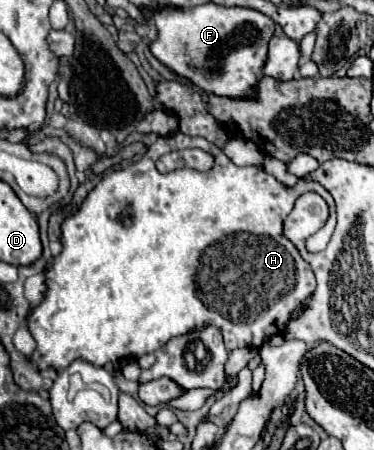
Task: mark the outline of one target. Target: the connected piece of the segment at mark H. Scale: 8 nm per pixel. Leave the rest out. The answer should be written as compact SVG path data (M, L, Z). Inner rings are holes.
M175 133L175 135L167 135L167 137L159 137L143 155L141 161L129 165L127 169L121 171L113 171L109 173L83 201L81 209L67 217L63 223L63 235L61 235L61 243L63 243L63 251L55 257L55 265L51 269L47 269L47 295L45 301L35 307L29 315L29 331L33 335L33 339L37 341L37 349L33 351L33 361L37 363L37 367L43 371L47 367L55 367L55 369L65 369L67 365L71 365L75 359L85 359L89 363L93 363L95 367L103 367L105 363L115 363L121 361L123 357L133 357L139 359L145 353L155 353L159 347L163 347L171 337L179 337L185 335L193 329L203 329L207 325L215 325L225 339L225 347L227 351L233 351L237 347L253 347L259 349L271 335L281 335L287 327L287 321L291 319L293 311L297 311L315 291L315 275L311 265L307 265L307 261L303 261L303 257L299 255L299 251L295 249L293 243L289 243L289 239L283 235L283 221L289 215L289 211L293 209L293 203L299 195L303 195L305 191L315 191L319 193L327 203L329 203L329 217L325 225L314 235L310 236L306 241L306 248L311 253L323 251L329 243L329 239L333 235L336 226L336 206L335 201L327 189L323 189L323 185L319 185L317 181L305 181L299 179L293 187L285 187L283 183L279 183L275 177L271 177L269 173L265 173L261 167L237 167L215 143L203 139L203 137L189 137L183 133ZM187 147L199 147L207 153L211 153L215 157L215 165L211 167L209 173L201 173L201 171L193 171L193 169L179 169L173 173L157 173L155 169L155 161L169 151L175 149L187 149Z

